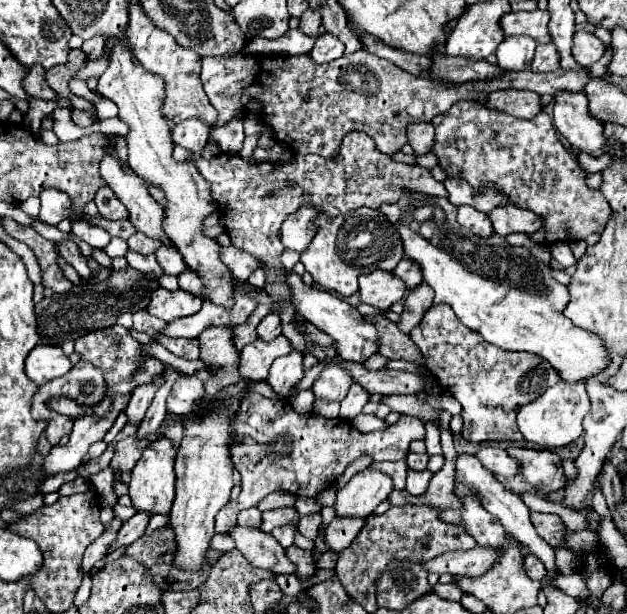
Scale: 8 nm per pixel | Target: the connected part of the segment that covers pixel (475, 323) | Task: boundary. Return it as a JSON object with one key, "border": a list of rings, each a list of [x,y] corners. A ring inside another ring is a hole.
{"border":[[[403,195],[403,199],[399,199],[399,203],[381,207],[381,213],[387,215],[391,225],[395,225],[399,229],[399,233],[403,237],[405,257],[415,259],[421,265],[425,281],[435,291],[435,303],[447,303],[455,311],[459,321],[463,325],[467,325],[469,329],[477,331],[479,335],[483,335],[483,339],[487,343],[493,343],[505,351],[527,351],[527,353],[539,355],[541,359],[547,359],[551,363],[551,367],[559,373],[561,381],[567,381],[567,383],[585,383],[589,377],[593,377],[599,371],[609,367],[611,357],[609,357],[609,349],[603,343],[603,339],[595,333],[575,327],[563,315],[563,311],[571,299],[569,289],[565,285],[561,285],[559,281],[555,281],[551,277],[551,267],[547,263],[539,261],[537,257],[533,257],[527,247],[513,247],[507,243],[505,237],[497,237],[497,235],[483,239],[483,237],[477,237],[475,233],[459,227],[457,219],[455,219],[457,209],[451,203],[447,203],[447,199],[431,199],[429,195]],[[423,205],[439,207],[445,215],[443,229],[437,227],[439,231],[435,231],[435,235],[431,235],[431,237],[425,237],[419,233],[421,223],[415,217],[417,215],[415,211]]]}

